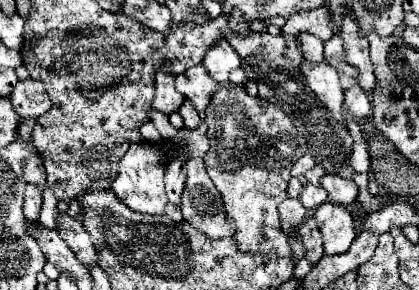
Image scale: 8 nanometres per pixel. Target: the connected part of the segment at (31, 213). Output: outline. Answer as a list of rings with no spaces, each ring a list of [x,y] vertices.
[[[28,184],[28,186],[26,186],[26,196],[24,196],[24,216],[26,216],[28,220],[32,220],[32,222],[38,222],[40,208],[42,208],[40,188]]]

